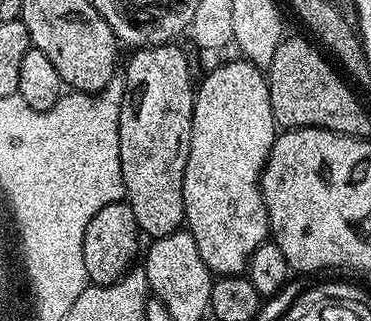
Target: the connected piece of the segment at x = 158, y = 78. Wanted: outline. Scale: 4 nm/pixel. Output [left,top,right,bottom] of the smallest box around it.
[119,43,195,239]

